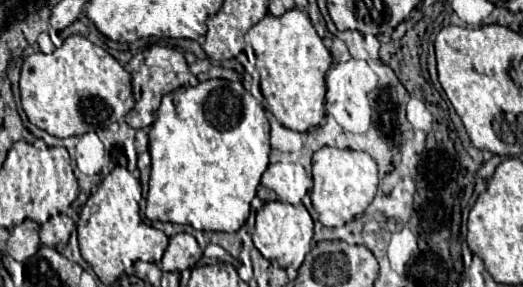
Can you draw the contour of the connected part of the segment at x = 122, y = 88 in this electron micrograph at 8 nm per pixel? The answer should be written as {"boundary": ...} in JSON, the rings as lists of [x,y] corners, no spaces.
{"boundary":[[[68,36],[54,54],[32,54],[20,76],[22,108],[28,120],[56,138],[70,138],[76,128],[102,132],[122,120],[136,104],[131,75],[100,46],[84,36]]]}

